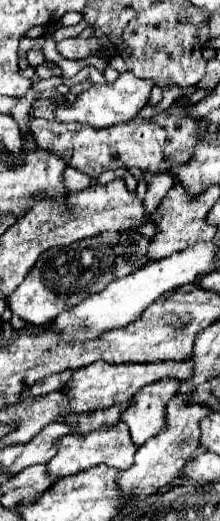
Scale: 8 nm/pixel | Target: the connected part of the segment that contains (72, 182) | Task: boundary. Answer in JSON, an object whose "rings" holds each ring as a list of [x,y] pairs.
{"rings":[[[74,167],[64,169],[64,187],[68,191],[80,191],[80,189],[86,189],[90,185],[92,185],[92,179],[88,179],[84,173],[76,171]]]}

